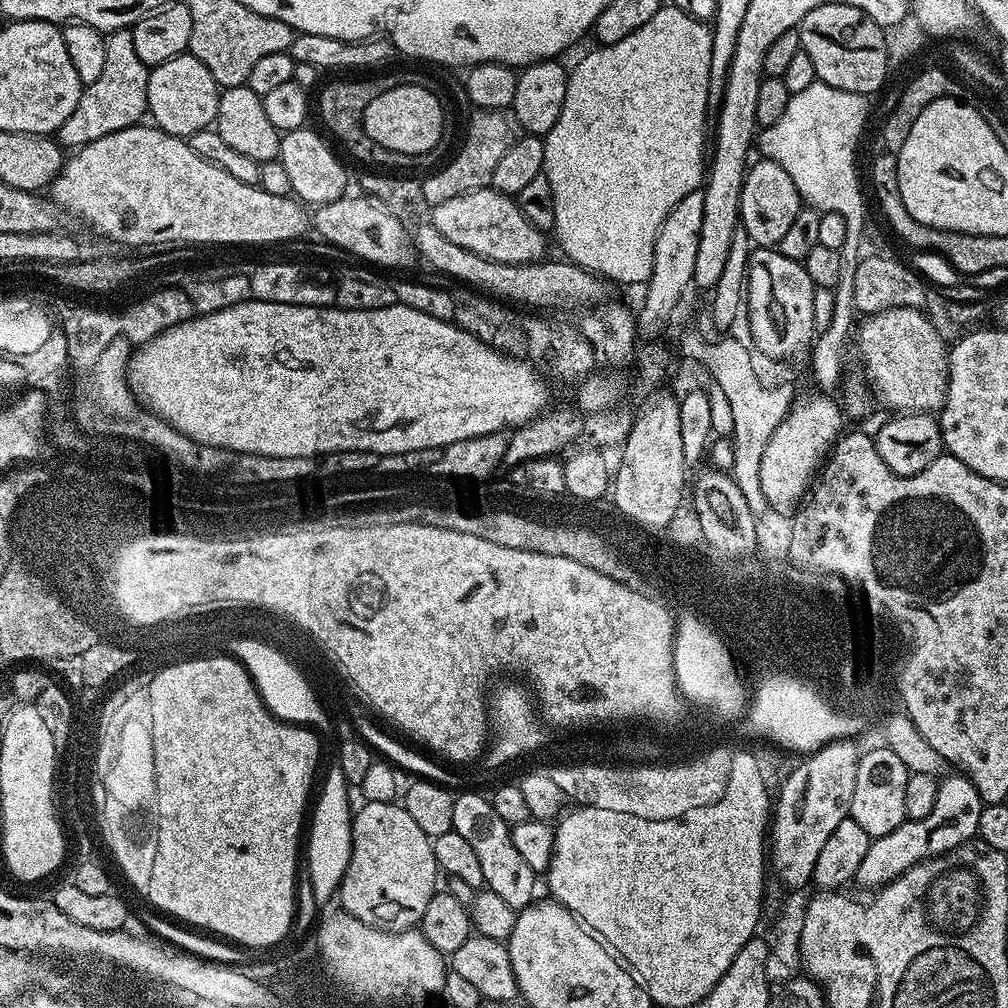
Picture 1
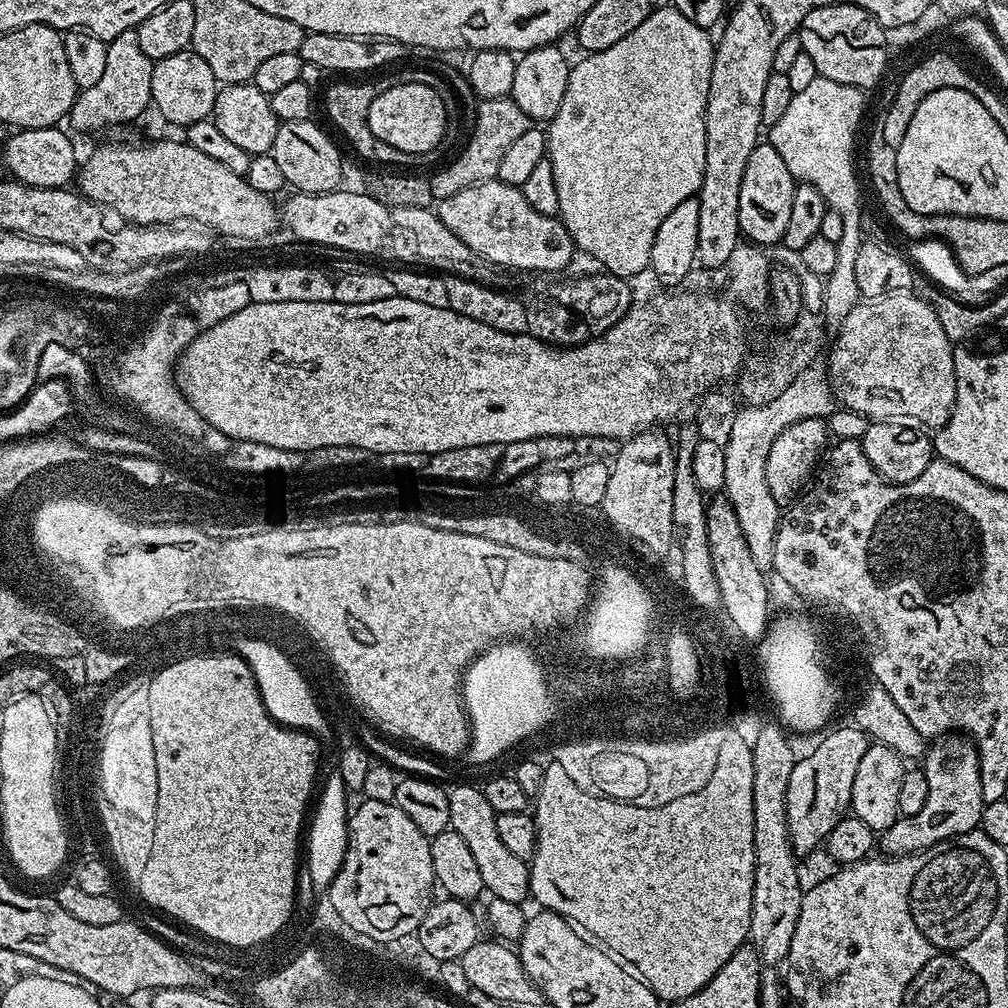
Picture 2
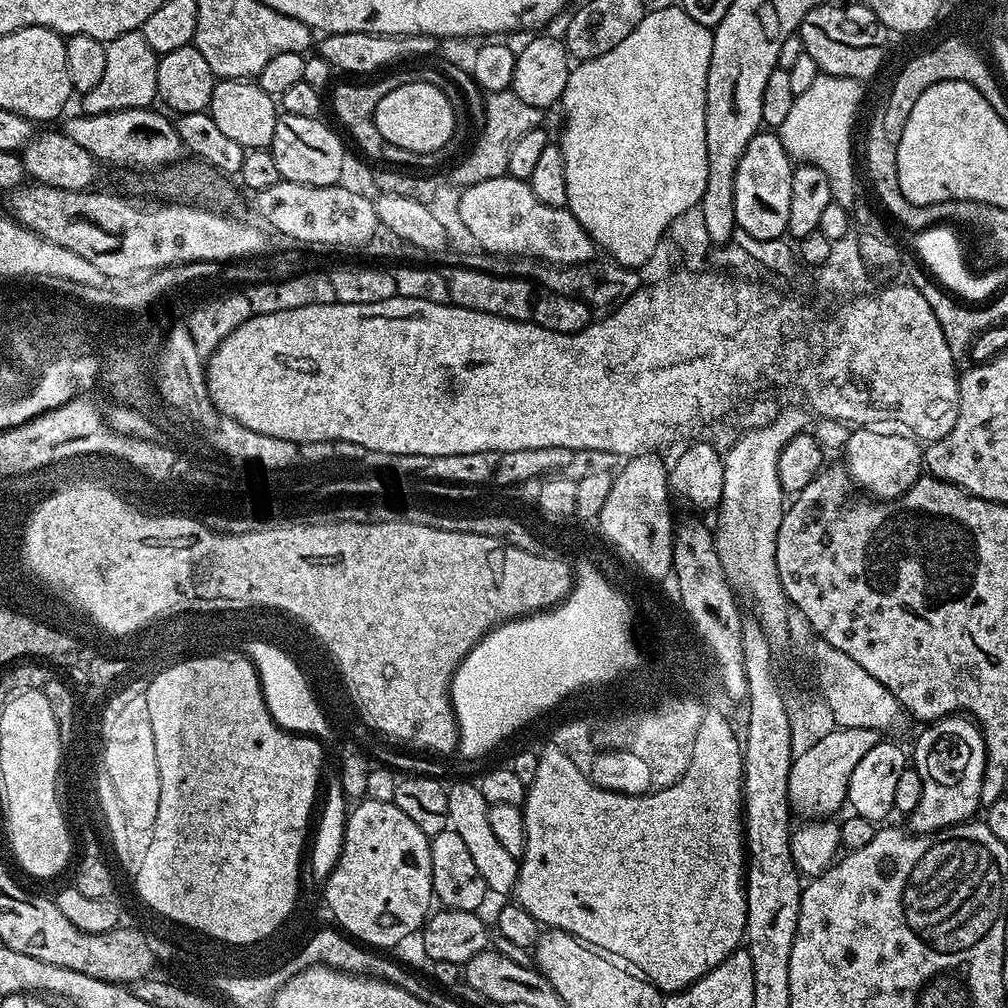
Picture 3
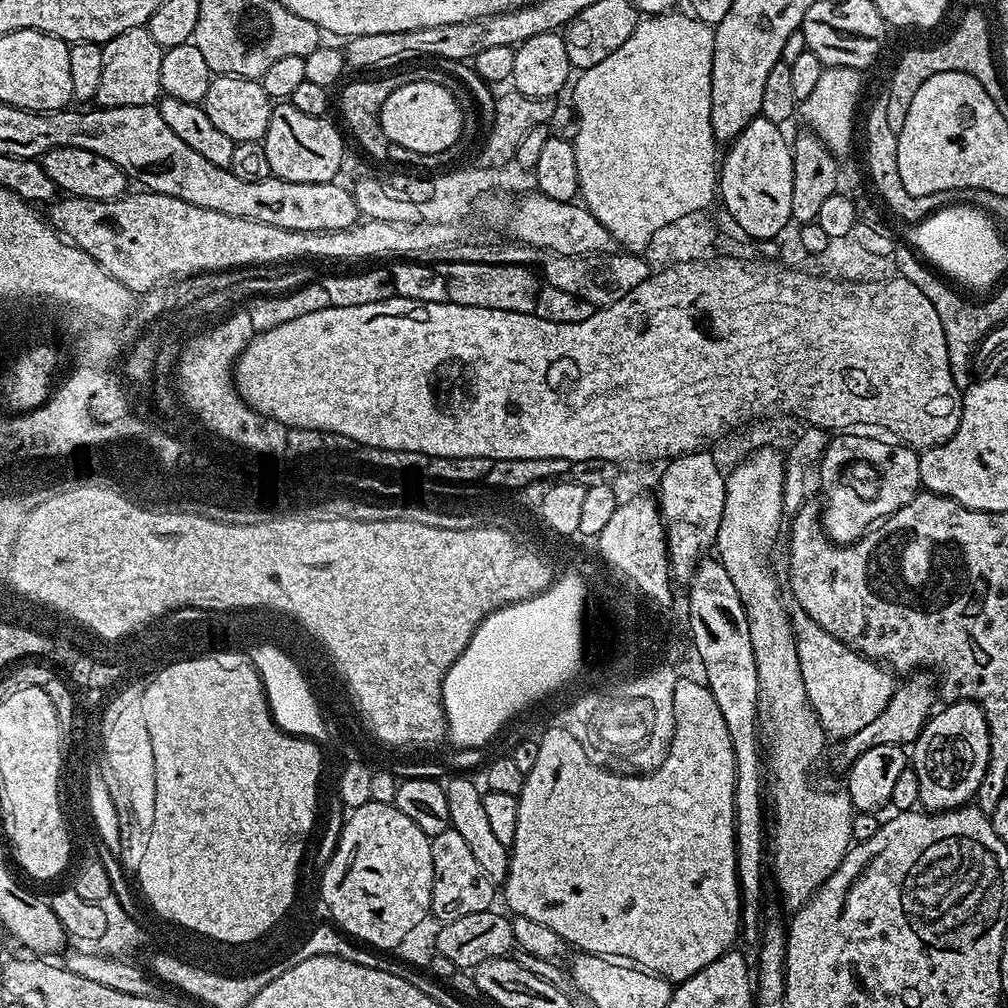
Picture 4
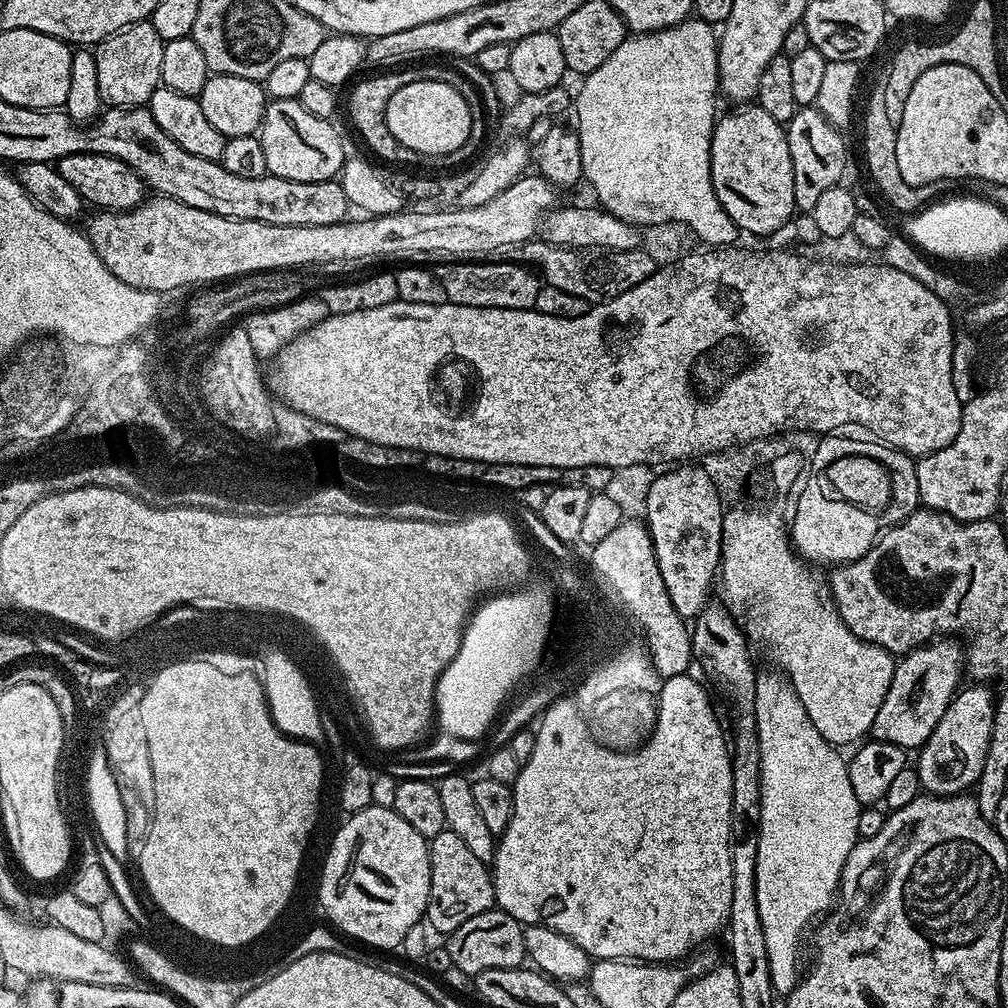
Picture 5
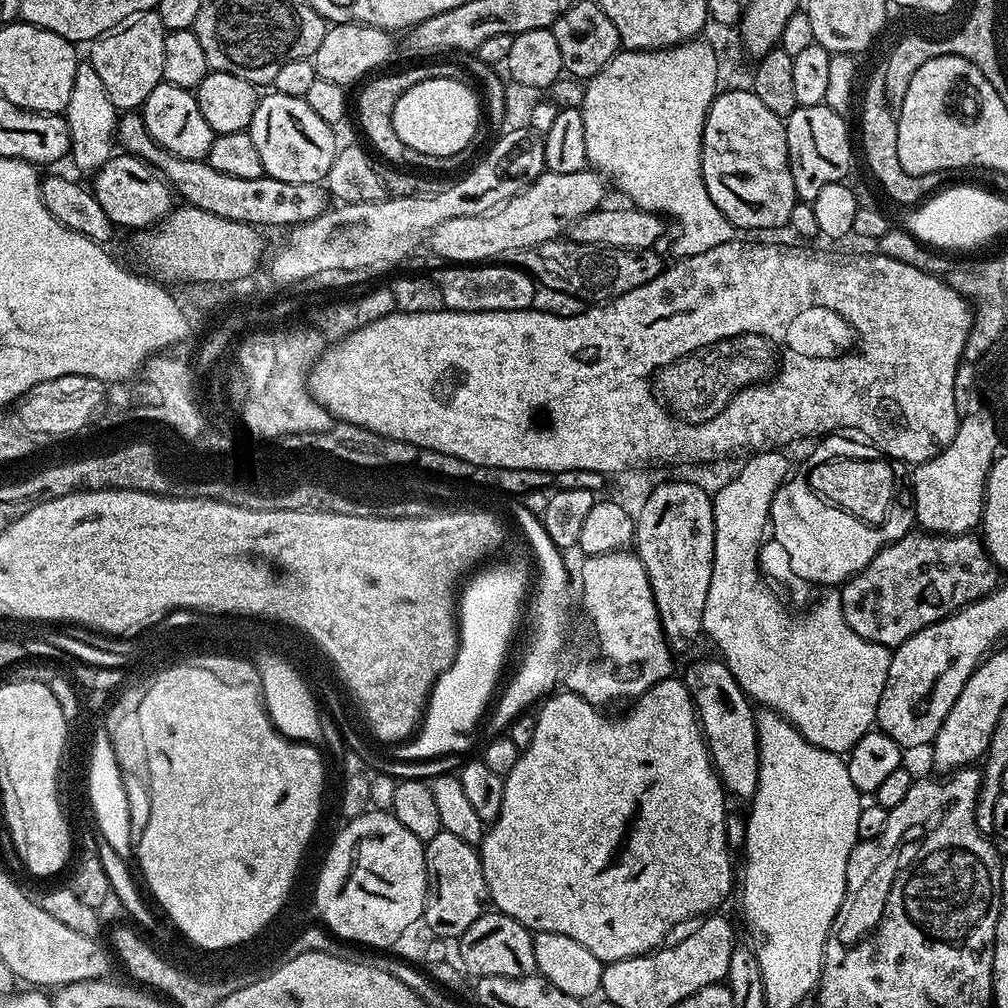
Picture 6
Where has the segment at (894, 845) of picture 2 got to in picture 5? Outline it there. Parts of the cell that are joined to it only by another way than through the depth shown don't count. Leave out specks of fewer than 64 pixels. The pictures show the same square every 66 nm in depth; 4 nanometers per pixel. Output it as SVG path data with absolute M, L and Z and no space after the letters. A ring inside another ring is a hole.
M976 682L971 685L973 688L967 688L967 686L961 687L957 691L956 695L952 697L950 706L946 706L946 714L942 714L942 718L938 722L938 726L934 726L934 734L930 734L930 738L924 743L924 747L919 749L918 755L920 756L914 761L914 767L916 773L920 775L920 786L925 793L931 794L933 796L959 796L961 794L967 793L969 789L975 785L976 781L979 780L982 770L984 769L984 759L988 753L988 743L990 742L990 734L992 733L992 719L994 718L994 710L996 709L996 698L993 689L988 689L991 687L985 686L983 683Z

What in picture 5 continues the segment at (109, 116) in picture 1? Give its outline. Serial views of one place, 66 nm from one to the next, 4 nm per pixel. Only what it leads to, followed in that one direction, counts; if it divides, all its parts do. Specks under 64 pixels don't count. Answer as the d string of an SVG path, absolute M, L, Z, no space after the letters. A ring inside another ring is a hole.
M151 19L126 26L107 40L100 41L95 53L101 101L114 108L138 108L147 105L154 90L162 84L160 75L165 43L158 30L154 30Z

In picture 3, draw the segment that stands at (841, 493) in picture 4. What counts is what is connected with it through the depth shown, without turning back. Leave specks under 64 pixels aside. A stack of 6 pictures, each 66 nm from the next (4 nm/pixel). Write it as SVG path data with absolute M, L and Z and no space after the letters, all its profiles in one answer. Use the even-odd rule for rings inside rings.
M860 426L852 430L842 455L853 485L857 489L865 488L869 492L867 495L877 501L897 500L920 479L924 468L924 448L917 437L900 430L881 430L876 426Z

